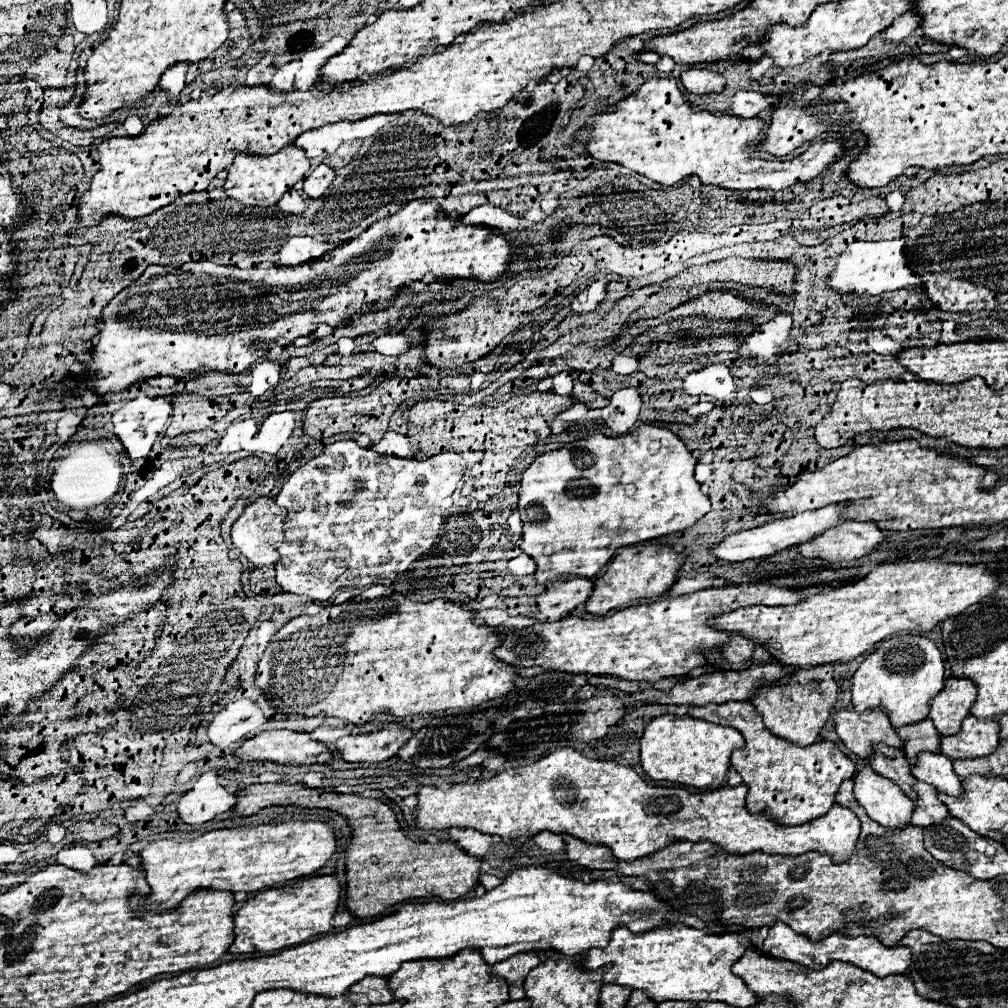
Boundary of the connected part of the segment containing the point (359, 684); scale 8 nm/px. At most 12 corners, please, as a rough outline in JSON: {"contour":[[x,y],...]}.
{"contour":[[370,586],[284,624],[286,714],[430,714],[512,692],[506,632]]}

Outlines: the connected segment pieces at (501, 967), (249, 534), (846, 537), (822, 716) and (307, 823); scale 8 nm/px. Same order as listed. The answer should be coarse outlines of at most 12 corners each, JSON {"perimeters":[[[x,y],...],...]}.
{"perimeters":[[[522,952],[494,964],[506,980],[510,1000],[522,1000],[524,978],[538,964],[536,952]],[[258,498],[232,524],[232,544],[254,566],[278,562],[282,508]],[[846,520],[812,542],[806,558],[858,560],[874,552],[884,532],[874,522]],[[832,664],[802,668],[802,684],[764,686],[750,702],[766,728],[798,746],[838,700]],[[328,822],[162,838],[140,856],[150,910],[196,888],[256,892],[320,870]]]}

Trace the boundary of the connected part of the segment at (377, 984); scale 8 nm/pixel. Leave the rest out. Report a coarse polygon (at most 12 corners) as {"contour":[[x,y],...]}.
{"contour":[[368,976],[350,988],[366,994],[370,1004],[394,1000],[386,978]]}

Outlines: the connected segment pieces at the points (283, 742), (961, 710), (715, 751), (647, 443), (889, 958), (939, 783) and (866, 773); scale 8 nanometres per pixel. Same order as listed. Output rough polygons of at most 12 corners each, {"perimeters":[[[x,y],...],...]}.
{"perimeters":[[[270,730],[234,750],[240,760],[326,764],[308,732]],[[948,678],[930,702],[942,736],[962,730],[976,700],[968,678]],[[692,716],[654,718],[640,740],[652,780],[716,790],[736,728]],[[668,428],[594,434],[520,482],[536,582],[710,510]],[[786,924],[770,928],[762,952],[808,970],[834,960],[874,976],[906,974],[908,946],[874,936],[832,934],[810,942]],[[922,752],[914,776],[948,796],[964,796],[962,780],[942,754]],[[864,768],[854,796],[874,822],[910,824],[914,802],[892,780]]]}

